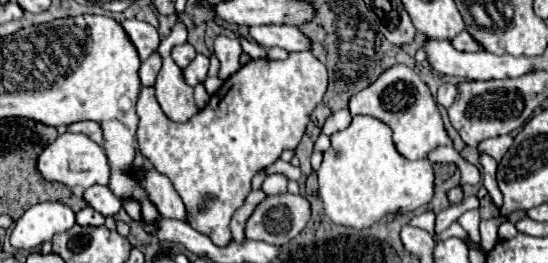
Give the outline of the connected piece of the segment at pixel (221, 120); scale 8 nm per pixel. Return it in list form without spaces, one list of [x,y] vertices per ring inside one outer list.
[[[294,52],[286,60],[250,60],[234,76],[230,76],[220,90],[210,98],[208,106],[192,116],[184,124],[172,122],[154,100],[154,88],[142,88],[138,98],[138,146],[140,152],[154,164],[154,168],[168,176],[186,204],[188,224],[210,236],[214,244],[226,246],[230,236],[230,218],[236,208],[242,206],[242,200],[250,194],[250,180],[256,172],[264,170],[280,158],[280,154],[290,148],[294,150],[306,132],[312,110],[322,102],[328,84],[326,66],[312,52]]]

